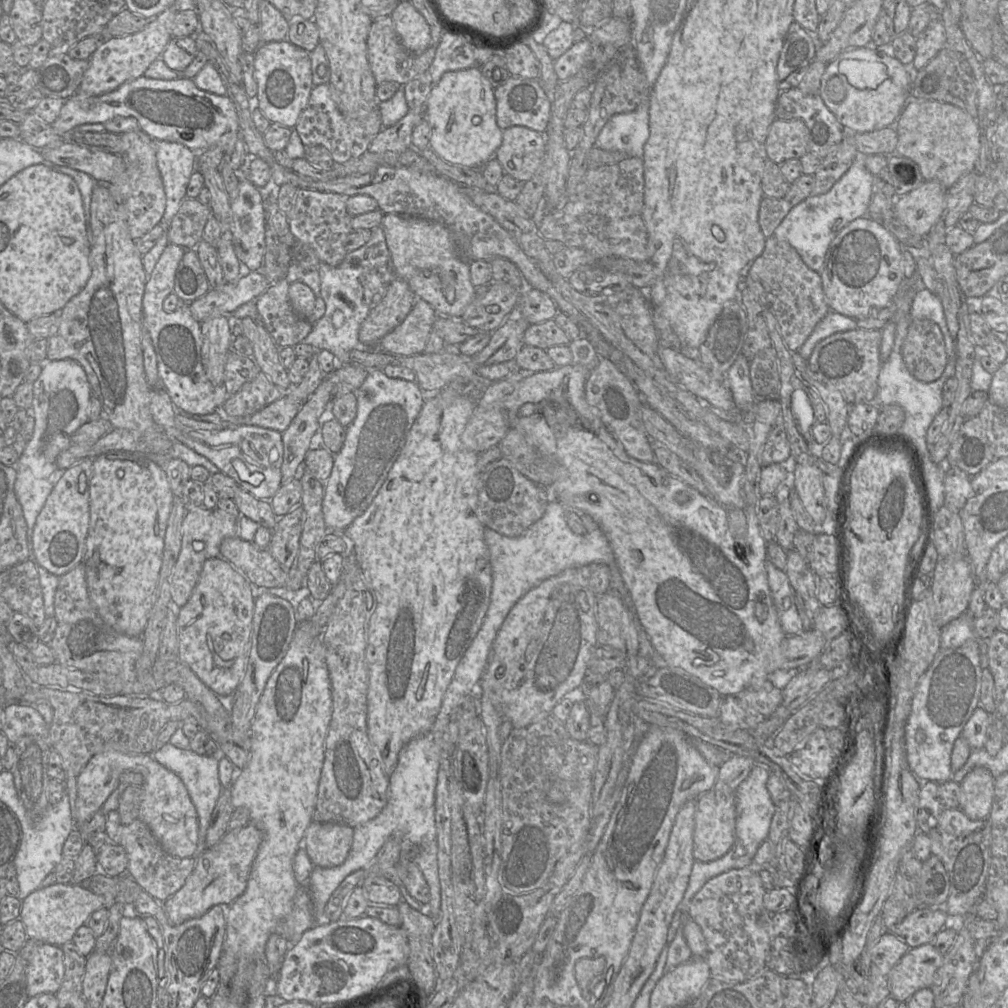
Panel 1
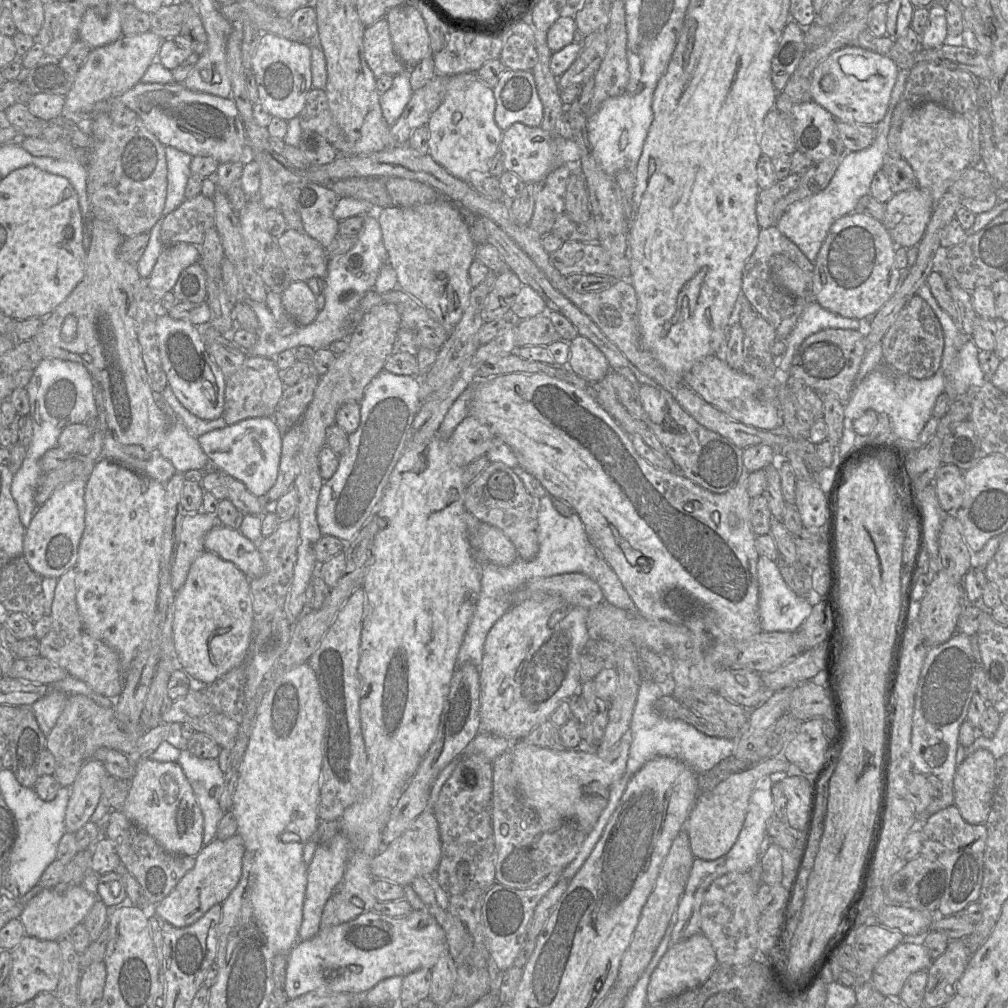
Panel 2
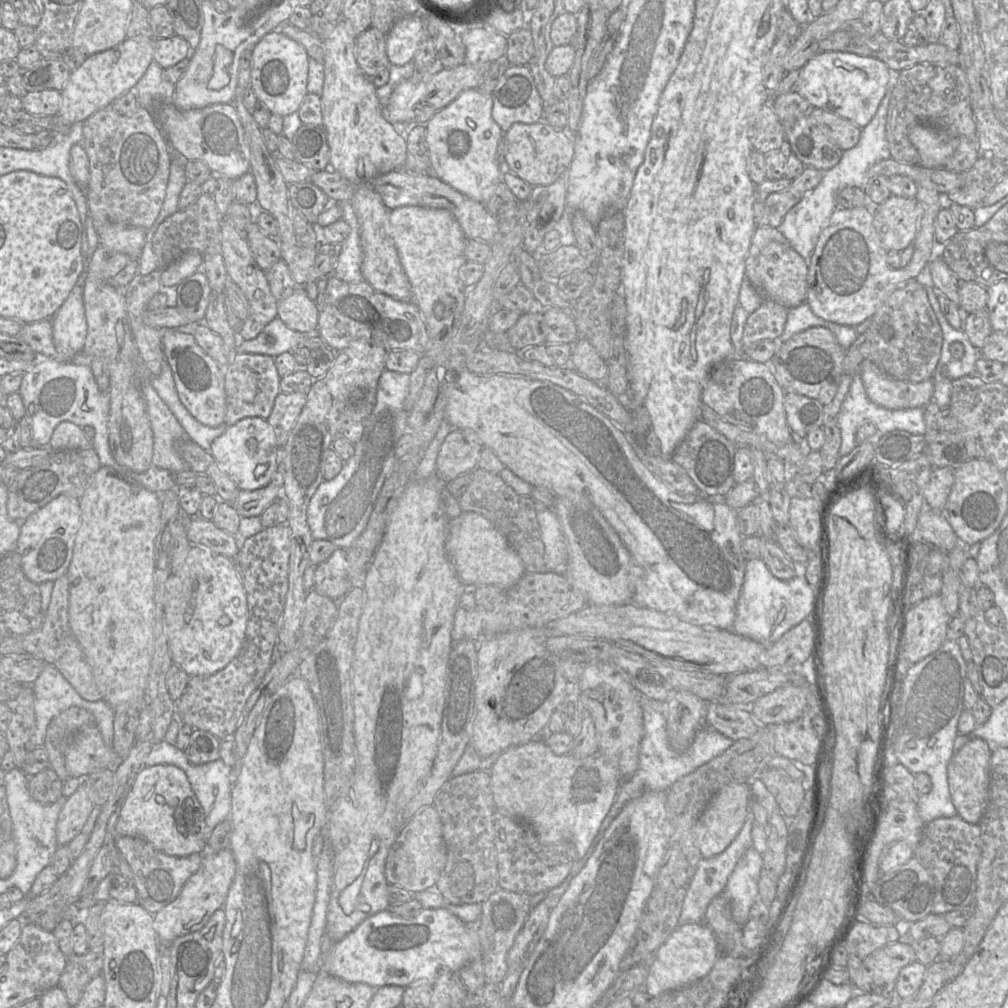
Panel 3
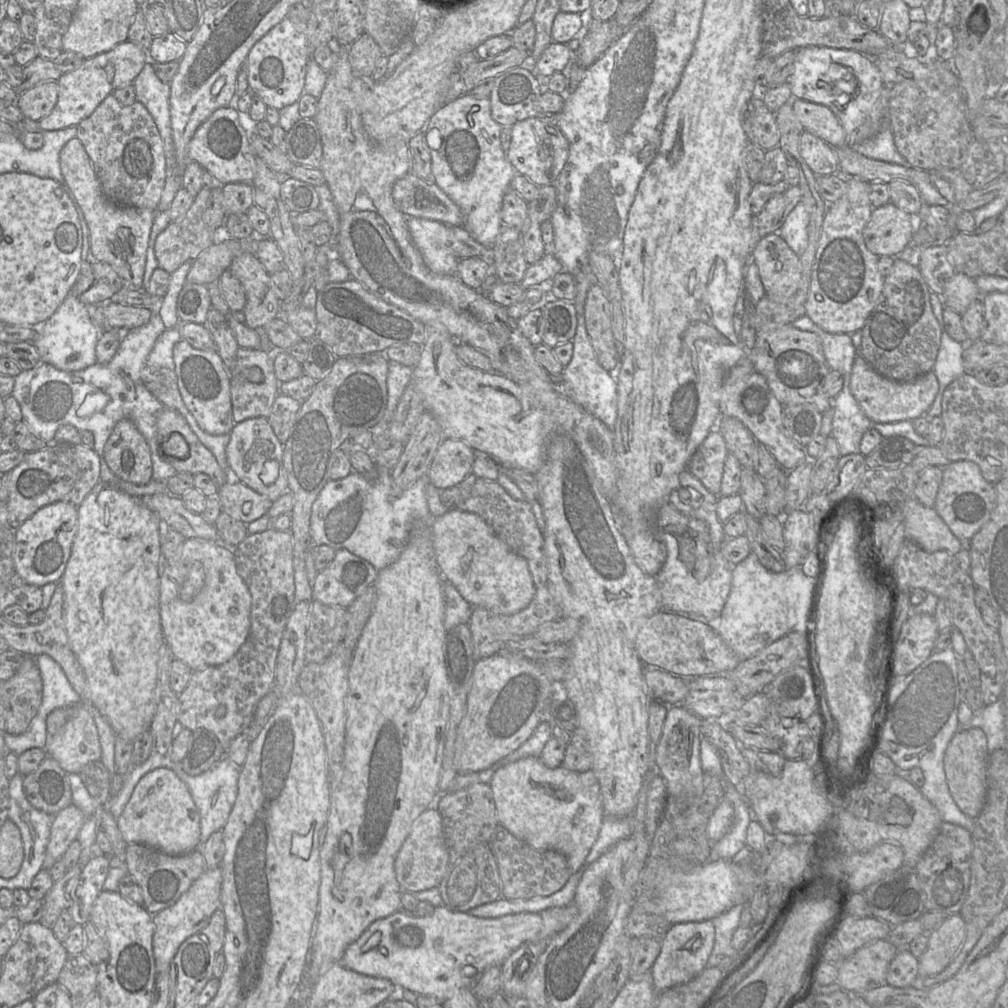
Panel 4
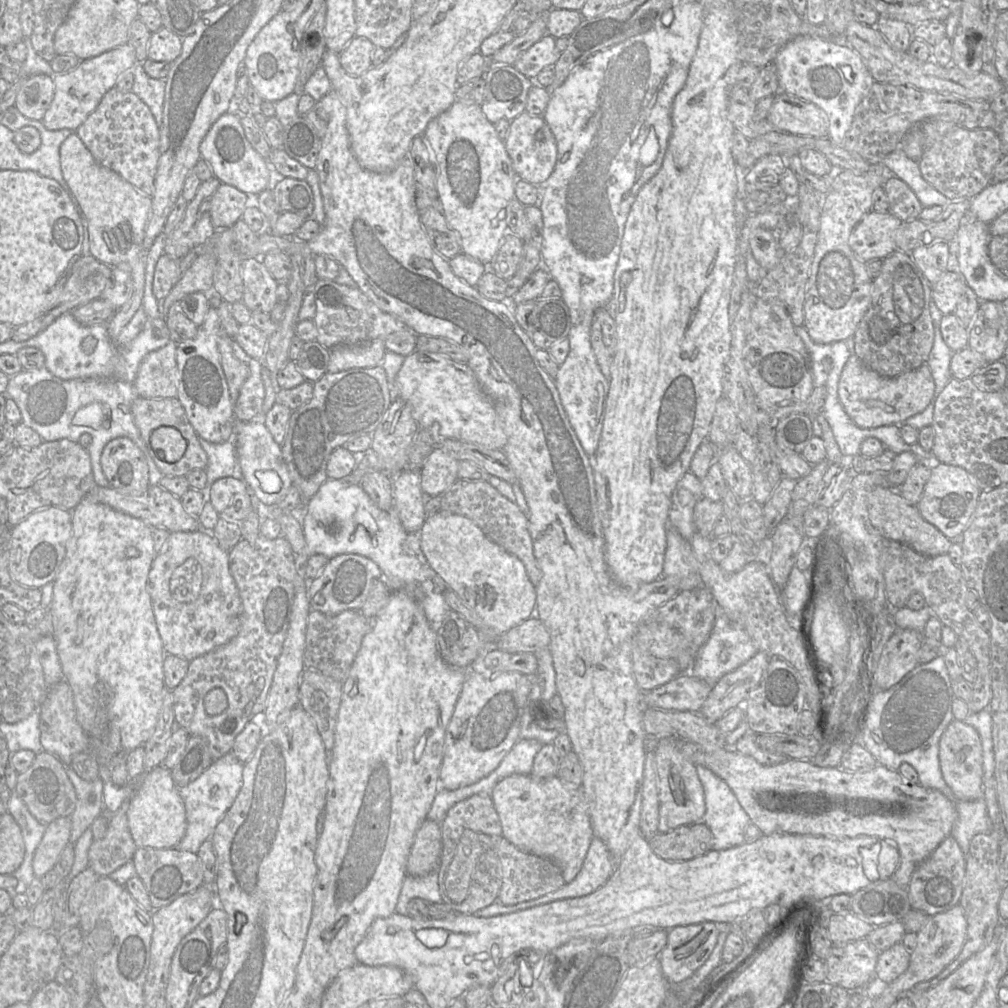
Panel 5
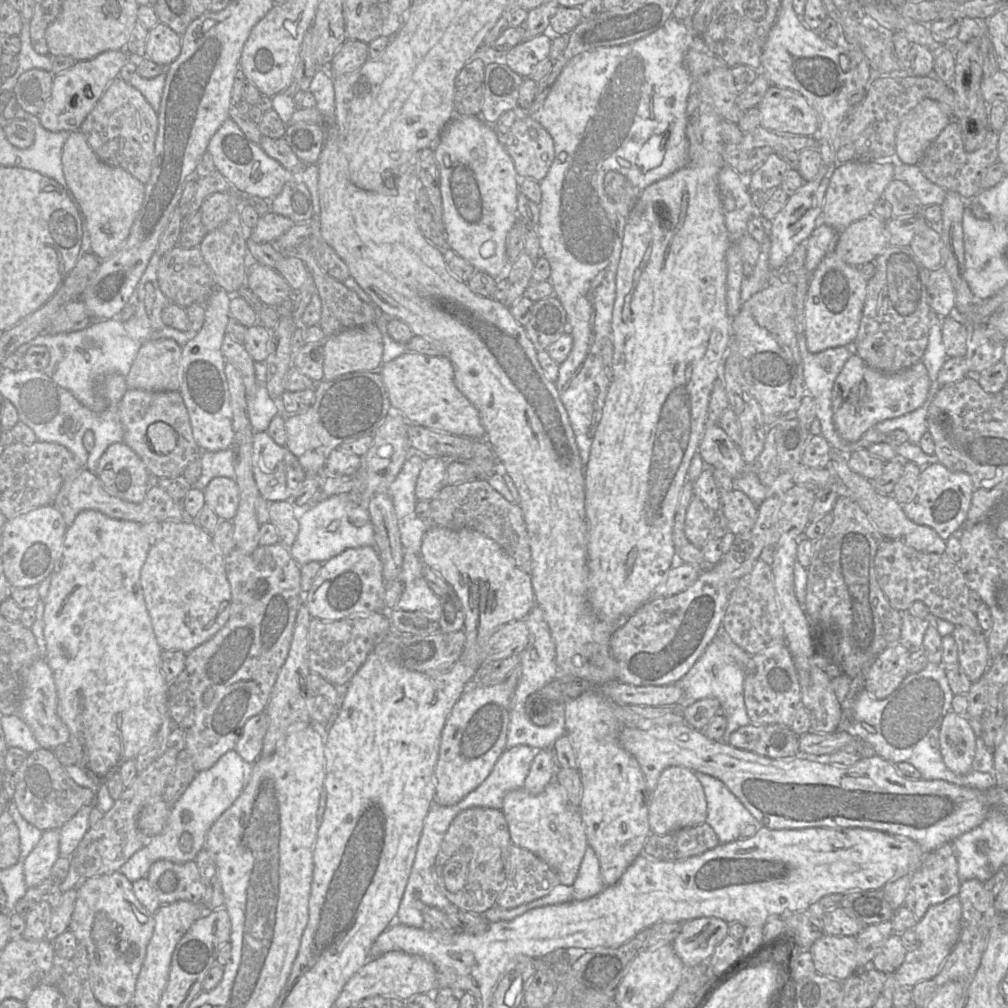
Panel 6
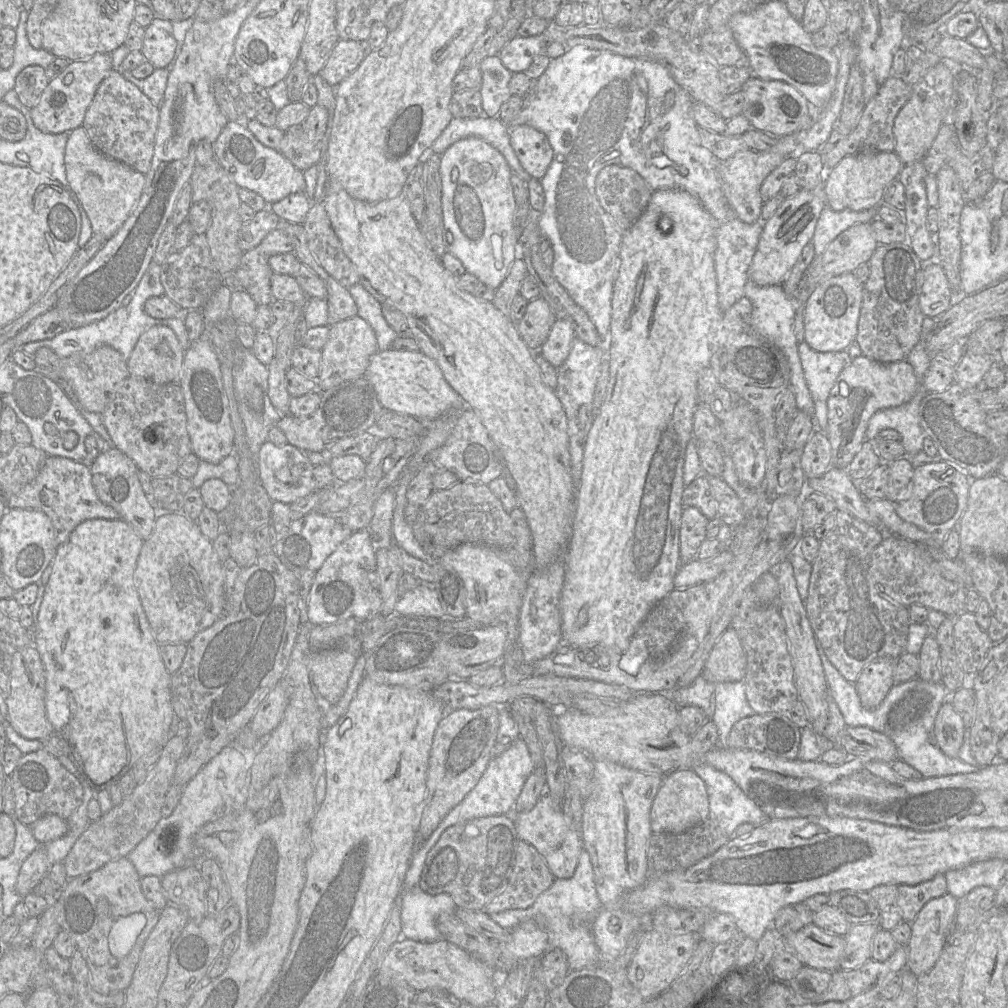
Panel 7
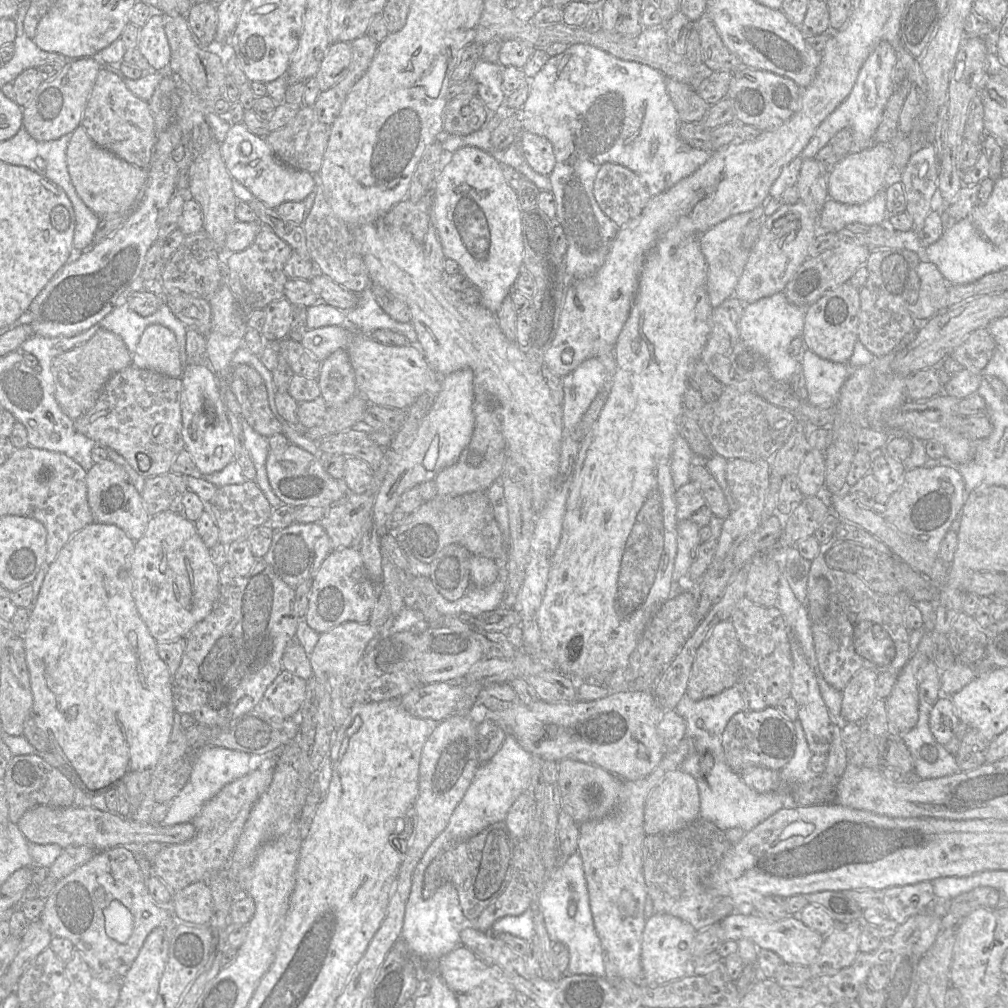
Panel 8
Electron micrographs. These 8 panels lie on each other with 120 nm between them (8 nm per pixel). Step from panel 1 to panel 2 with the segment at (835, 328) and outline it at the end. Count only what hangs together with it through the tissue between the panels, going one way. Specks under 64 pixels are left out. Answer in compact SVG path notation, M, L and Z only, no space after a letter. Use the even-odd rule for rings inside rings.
M817 302L810 303L785 340L785 353L783 357L777 361L779 375L789 372L796 350L807 337L829 328L858 330L859 320L833 313L820 306Z

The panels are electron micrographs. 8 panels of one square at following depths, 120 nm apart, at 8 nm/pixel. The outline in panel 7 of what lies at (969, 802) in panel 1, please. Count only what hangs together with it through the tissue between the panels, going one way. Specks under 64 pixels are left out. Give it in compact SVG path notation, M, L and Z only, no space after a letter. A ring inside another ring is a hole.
M947 700L937 713L934 723L934 734L942 752L950 757L957 758L963 744L965 727L960 713Z

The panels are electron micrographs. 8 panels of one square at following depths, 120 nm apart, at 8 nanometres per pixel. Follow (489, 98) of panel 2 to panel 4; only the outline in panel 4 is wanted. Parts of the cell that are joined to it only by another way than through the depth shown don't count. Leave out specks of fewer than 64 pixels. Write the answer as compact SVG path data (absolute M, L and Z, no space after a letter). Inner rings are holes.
M464 94L439 108L420 131L423 145L431 155L433 181L460 208L463 215L462 227L486 248L494 245L501 230L503 197L510 188L511 180L518 174L501 147L501 127L491 117L489 98Z

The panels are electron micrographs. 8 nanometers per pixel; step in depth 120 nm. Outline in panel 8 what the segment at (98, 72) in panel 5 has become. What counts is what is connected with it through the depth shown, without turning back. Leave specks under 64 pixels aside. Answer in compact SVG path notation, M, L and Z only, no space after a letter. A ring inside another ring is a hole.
M82 57L66 63L55 79L42 82L30 103L22 107L22 126L28 134L37 141L51 141L72 133L81 125L82 114L101 68L98 59Z

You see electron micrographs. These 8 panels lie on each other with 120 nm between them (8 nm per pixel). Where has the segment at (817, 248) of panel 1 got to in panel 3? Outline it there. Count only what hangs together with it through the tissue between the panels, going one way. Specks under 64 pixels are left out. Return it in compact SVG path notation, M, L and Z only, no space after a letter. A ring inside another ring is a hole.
M895 74L872 120L861 129L858 143L844 150L840 161L824 172L820 183L808 192L794 207L792 207L781 224L779 231L787 238L790 246L808 262L817 244L819 235L828 223L833 211L838 207L836 195L845 187L863 189L869 180L869 169L877 162L891 158L889 143L886 138L886 123L889 102L895 86Z

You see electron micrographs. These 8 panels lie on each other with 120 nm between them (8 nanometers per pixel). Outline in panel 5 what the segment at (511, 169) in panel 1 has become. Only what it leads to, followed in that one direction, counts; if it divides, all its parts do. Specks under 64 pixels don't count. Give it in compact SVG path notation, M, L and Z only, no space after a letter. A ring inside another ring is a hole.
M526 111L517 116L510 123L508 137L504 143L518 179L538 186L550 177L557 161L557 143L542 116L531 115Z

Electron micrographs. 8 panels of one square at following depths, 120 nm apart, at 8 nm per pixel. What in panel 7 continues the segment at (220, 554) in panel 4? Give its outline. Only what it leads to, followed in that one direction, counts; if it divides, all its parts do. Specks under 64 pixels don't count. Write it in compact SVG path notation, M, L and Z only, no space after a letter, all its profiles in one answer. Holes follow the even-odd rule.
M158 512L151 535L140 550L134 581L158 644L187 644L198 632L211 626L224 608L222 562L212 541L183 512Z

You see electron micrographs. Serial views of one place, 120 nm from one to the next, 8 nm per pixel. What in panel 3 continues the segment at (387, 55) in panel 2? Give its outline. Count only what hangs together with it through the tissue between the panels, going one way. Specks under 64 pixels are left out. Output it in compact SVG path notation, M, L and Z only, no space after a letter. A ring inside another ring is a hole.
M369 27L356 37L355 58L364 74L373 80L378 72L389 67L386 52L386 35L377 28Z

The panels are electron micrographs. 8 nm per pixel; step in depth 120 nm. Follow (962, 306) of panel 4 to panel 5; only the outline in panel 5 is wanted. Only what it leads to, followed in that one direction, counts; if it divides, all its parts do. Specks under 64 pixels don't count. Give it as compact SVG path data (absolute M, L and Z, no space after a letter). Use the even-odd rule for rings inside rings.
M947 270L931 285L931 299L942 314L954 313L965 290L966 282L960 272Z

